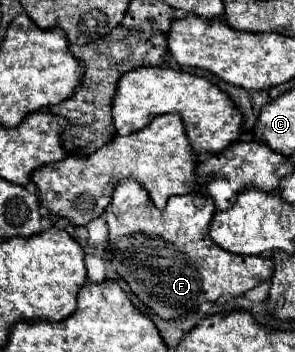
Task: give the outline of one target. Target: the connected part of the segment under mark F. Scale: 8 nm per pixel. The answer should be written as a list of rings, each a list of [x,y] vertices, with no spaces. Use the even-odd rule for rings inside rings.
[[[120,181],[112,193],[112,201],[104,211],[108,223],[108,259],[114,273],[126,281],[130,291],[160,319],[178,319],[184,317],[200,307],[206,301],[218,301],[220,297],[240,297],[246,291],[254,289],[256,285],[268,281],[272,277],[272,261],[261,256],[232,255],[218,247],[210,235],[210,221],[214,215],[214,203],[210,197],[202,197],[202,193],[188,193],[188,195],[174,195],[168,199],[166,207],[160,211],[152,205],[146,191],[136,181]]]

